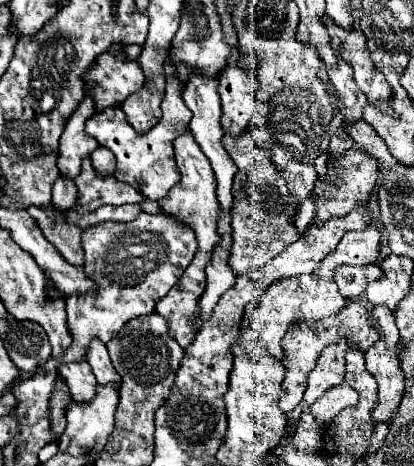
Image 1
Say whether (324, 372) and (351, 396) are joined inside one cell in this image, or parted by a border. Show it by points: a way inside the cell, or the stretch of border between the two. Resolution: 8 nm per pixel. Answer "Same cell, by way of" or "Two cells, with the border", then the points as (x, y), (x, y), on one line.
Two cells, with the border (309, 408), (327, 389), (342, 383), (344, 380)

